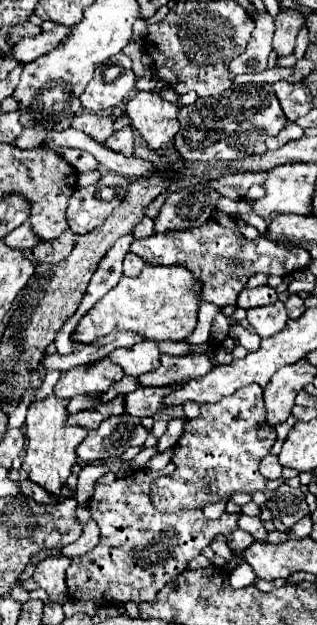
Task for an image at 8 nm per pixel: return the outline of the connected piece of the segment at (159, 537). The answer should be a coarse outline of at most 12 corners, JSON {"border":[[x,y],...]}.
{"border":[[134,470],[88,502],[100,542],[72,560],[70,598],[152,602],[242,514],[162,514]]}

